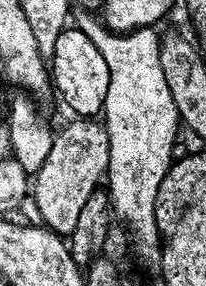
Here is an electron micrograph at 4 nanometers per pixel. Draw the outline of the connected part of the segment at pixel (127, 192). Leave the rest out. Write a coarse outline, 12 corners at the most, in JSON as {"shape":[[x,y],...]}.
{"shape":[[76,25],[108,63],[112,213],[157,270],[176,103],[150,27]]}

